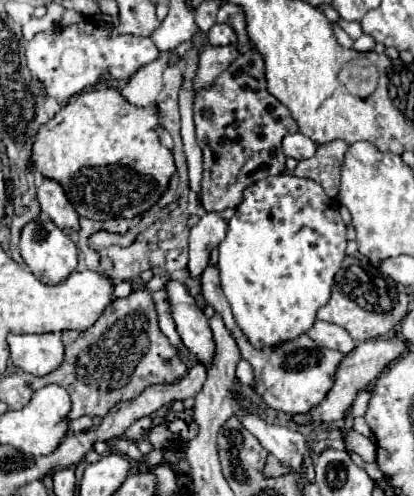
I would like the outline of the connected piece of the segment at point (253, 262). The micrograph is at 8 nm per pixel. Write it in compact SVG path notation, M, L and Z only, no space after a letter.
M281 173L249 185L227 225L227 237L219 245L217 267L223 293L249 343L263 349L307 333L315 323L317 309L327 305L333 277L345 259L345 223L341 221L337 199L331 199L323 187L311 179Z

